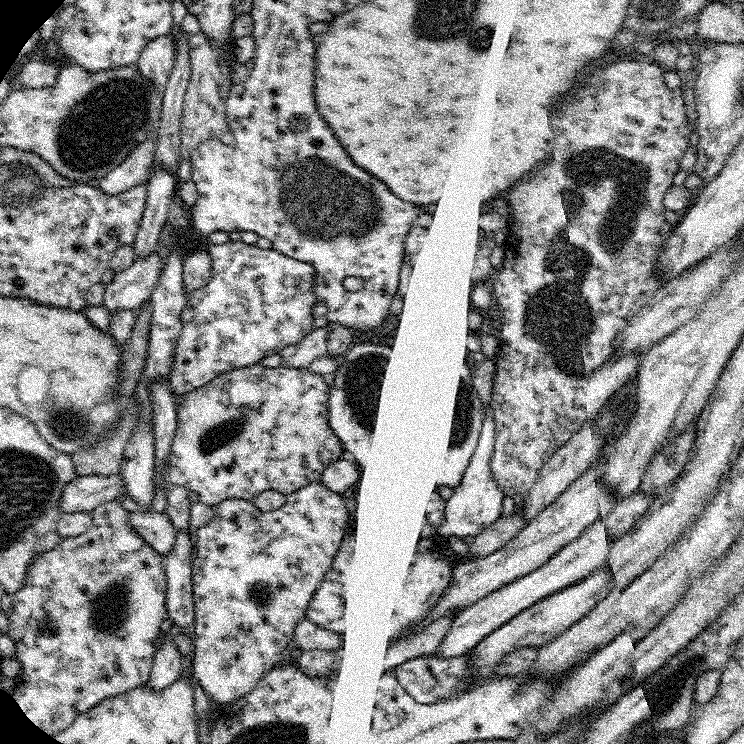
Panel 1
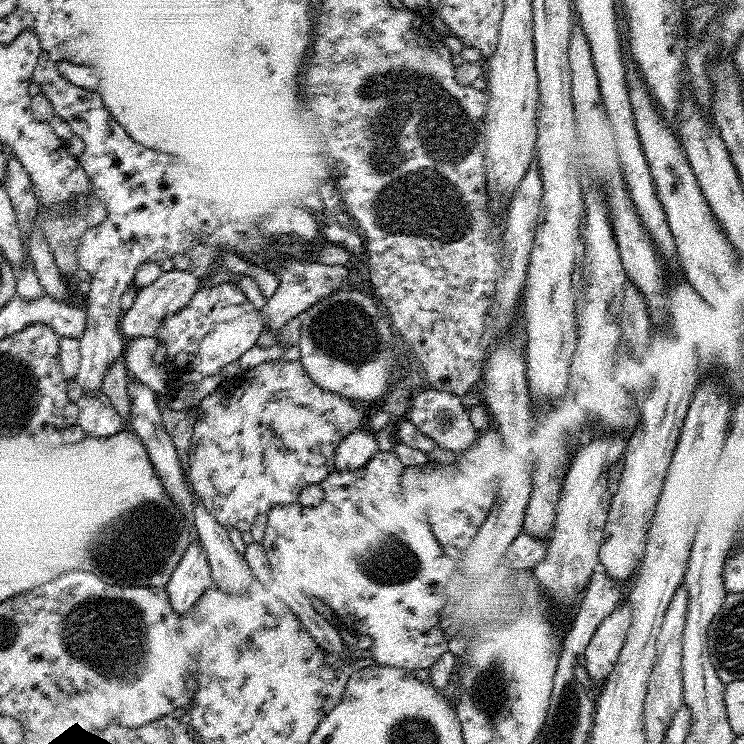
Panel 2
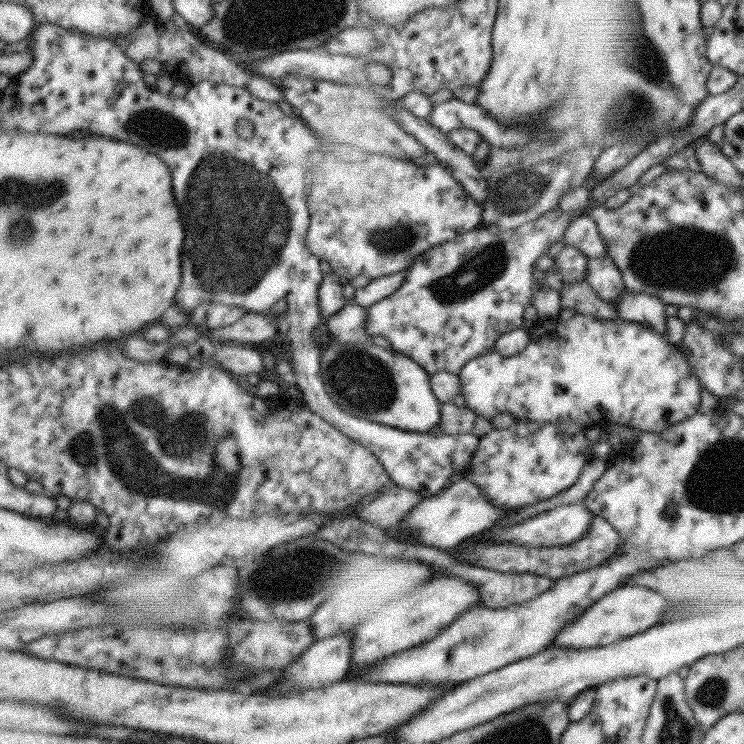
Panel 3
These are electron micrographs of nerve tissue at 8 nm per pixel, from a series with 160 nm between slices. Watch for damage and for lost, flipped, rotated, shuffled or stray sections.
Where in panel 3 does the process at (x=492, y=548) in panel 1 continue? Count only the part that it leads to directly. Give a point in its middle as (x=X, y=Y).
(x=388, y=510)

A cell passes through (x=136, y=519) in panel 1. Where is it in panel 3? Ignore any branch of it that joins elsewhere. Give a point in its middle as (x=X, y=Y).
(x=603, y=275)

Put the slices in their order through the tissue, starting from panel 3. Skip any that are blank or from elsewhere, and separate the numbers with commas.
3, 1, 2

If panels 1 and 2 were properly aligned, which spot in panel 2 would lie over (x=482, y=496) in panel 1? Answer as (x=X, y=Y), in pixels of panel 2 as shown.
(x=443, y=398)

